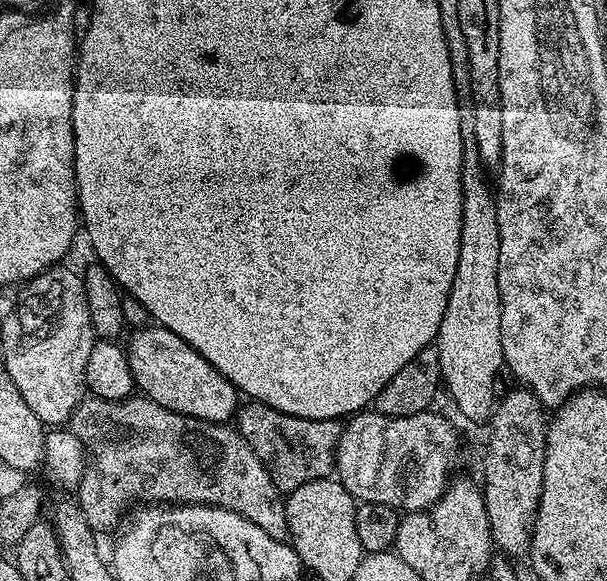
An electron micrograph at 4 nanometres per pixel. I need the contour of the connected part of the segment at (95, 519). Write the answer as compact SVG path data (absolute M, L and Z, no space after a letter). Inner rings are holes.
M92 395L86 396L82 400L73 416L67 422L67 429L73 432L85 446L88 456L91 458L91 468L86 472L84 480L76 486L77 498L75 504L81 510L82 515L87 519L87 523L94 531L102 531L101 529L109 529L121 517L125 505L129 505L132 501L136 503L172 503L174 505L214 505L220 509L227 511L235 511L239 515L243 515L243 519L251 519L251 523L255 523L255 527L263 527L263 531L267 531L267 535L271 535L271 539L279 539L280 541L289 541L289 528L287 527L287 511L285 510L285 497L275 487L275 483L271 479L271 475L267 475L267 467L263 467L263 463L259 463L259 459L255 455L255 451L251 451L251 447L237 432L236 428L230 427L225 423L215 421L200 421L194 417L187 415L179 415L175 411L167 411L167 407L159 407L159 403L155 403L150 397L144 395L134 395L125 397L121 401L105 401L101 397Z

